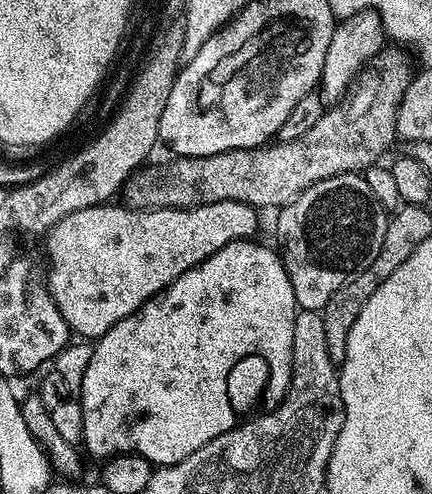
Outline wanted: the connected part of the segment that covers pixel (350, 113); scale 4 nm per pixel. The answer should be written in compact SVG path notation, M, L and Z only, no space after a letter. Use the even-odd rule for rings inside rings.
M385 47L381 52L373 58L371 67L366 68L357 76L348 93L341 98L340 101L330 104L325 110L325 114L319 119L319 123L315 123L315 127L311 127L311 131L307 131L307 135L299 135L299 139L291 139L290 141L277 141L276 143L266 143L256 149L232 149L231 151L223 151L215 155L207 155L206 157L182 157L174 156L173 162L166 169L161 169L158 173L145 173L146 171L138 171L125 182L123 186L123 201L128 208L131 209L190 209L193 205L210 205L211 203L219 203L220 201L244 201L251 202L254 209L264 211L264 209L280 210L281 206L289 205L300 193L307 191L307 187L311 187L315 183L319 183L323 179L331 179L340 173L361 173L371 168L382 160L381 156L389 149L389 144L395 141L396 131L396 115L399 111L401 97L407 91L407 87L413 82L415 69L409 66L411 57L404 48L401 47Z

